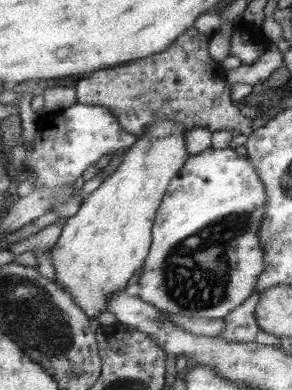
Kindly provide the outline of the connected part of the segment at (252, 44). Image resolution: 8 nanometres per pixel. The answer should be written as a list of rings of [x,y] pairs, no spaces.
[[[244,24],[234,29],[229,54],[237,56],[243,67],[251,68],[255,62],[270,48],[270,43],[256,26]]]

